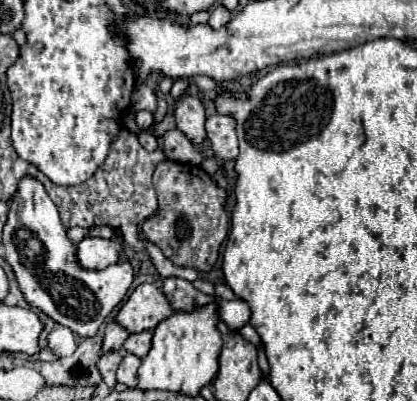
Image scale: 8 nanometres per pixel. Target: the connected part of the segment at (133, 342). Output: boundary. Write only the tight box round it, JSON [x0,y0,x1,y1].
[125,332,153,358]

